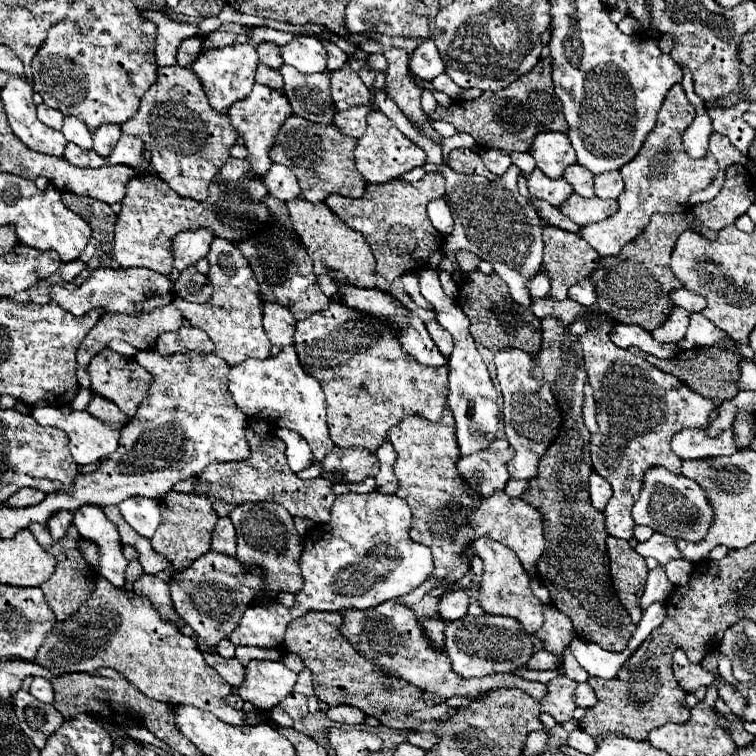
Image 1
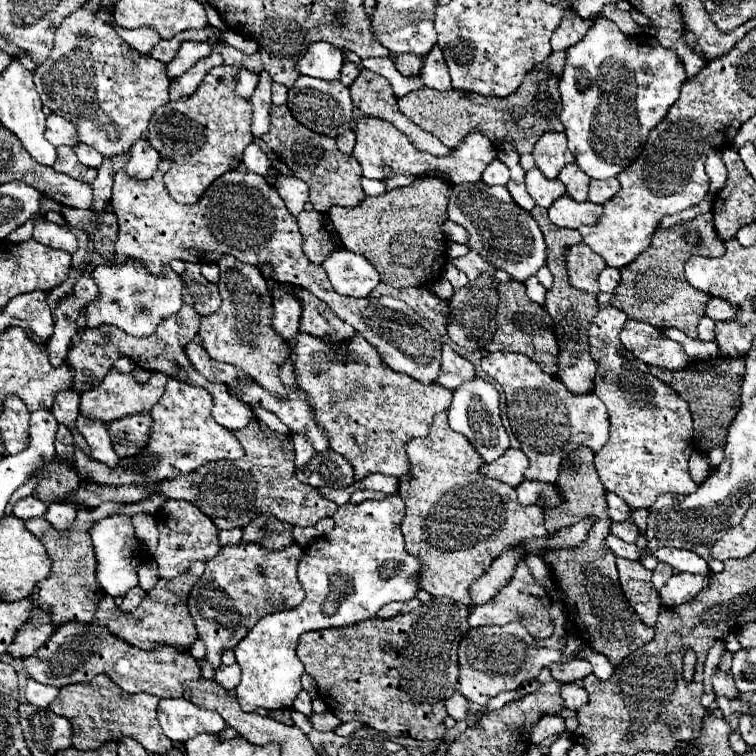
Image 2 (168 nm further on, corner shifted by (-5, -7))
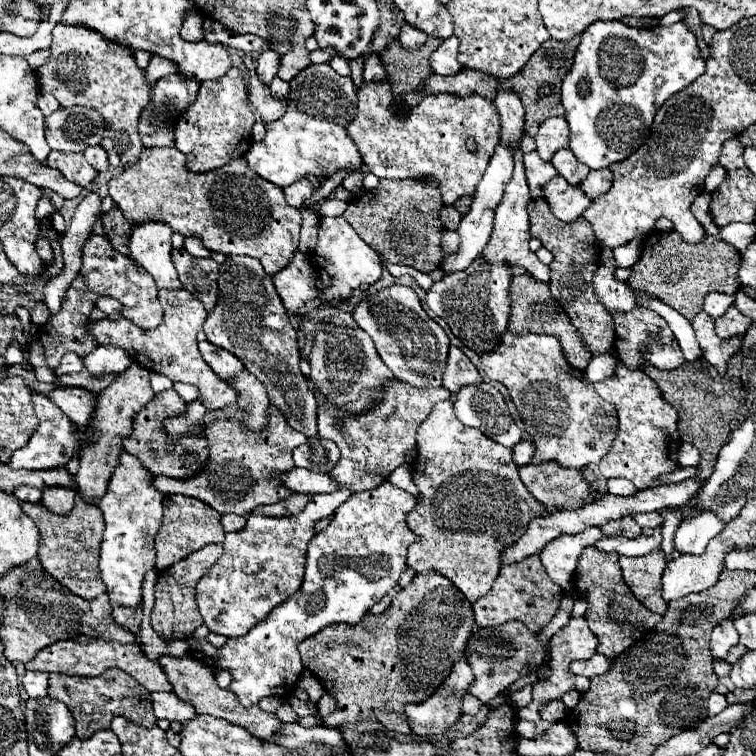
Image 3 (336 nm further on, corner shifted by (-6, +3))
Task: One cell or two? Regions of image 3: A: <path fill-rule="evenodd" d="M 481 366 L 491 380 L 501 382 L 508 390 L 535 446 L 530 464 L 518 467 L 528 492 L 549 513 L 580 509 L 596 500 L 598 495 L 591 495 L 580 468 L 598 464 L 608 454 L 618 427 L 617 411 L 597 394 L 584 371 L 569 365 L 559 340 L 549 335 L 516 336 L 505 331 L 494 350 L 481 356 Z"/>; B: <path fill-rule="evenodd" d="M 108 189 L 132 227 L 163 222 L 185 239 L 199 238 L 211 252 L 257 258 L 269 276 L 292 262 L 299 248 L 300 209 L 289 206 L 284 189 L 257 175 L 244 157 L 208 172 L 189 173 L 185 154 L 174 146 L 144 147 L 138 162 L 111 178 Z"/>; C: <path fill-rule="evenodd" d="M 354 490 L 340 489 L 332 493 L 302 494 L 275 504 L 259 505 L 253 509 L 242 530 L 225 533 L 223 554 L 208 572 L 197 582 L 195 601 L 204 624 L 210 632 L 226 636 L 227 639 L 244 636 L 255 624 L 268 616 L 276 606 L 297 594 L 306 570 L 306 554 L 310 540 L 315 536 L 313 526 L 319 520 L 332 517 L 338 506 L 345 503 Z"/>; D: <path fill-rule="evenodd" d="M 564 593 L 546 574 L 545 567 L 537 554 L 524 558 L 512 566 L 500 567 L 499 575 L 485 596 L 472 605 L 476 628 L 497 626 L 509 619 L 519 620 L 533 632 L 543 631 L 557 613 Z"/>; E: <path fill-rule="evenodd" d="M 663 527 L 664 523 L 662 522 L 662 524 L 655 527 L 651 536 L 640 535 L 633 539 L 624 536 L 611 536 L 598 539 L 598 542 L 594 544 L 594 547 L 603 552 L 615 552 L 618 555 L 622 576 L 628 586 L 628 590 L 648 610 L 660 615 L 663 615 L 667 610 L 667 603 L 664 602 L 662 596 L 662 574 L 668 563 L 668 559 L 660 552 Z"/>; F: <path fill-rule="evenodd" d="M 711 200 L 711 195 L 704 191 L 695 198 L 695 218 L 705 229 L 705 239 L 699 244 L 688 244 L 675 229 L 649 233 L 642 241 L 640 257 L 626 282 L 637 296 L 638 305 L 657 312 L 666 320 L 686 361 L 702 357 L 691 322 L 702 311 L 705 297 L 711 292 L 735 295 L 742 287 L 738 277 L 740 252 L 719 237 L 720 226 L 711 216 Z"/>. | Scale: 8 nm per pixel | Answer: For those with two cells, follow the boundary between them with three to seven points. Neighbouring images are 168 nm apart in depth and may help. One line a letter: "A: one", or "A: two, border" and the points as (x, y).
A: two, border (530, 463), (538, 464), (544, 461), (555, 461), (559, 465), (579, 469)
B: one
C: two, border (311, 495), (304, 507), (295, 515), (272, 517), (251, 514)
D: one
E: two, border (659, 549), (654, 549), (642, 555), (618, 555)
F: two, border (637, 296), (646, 295), (663, 301), (690, 322)

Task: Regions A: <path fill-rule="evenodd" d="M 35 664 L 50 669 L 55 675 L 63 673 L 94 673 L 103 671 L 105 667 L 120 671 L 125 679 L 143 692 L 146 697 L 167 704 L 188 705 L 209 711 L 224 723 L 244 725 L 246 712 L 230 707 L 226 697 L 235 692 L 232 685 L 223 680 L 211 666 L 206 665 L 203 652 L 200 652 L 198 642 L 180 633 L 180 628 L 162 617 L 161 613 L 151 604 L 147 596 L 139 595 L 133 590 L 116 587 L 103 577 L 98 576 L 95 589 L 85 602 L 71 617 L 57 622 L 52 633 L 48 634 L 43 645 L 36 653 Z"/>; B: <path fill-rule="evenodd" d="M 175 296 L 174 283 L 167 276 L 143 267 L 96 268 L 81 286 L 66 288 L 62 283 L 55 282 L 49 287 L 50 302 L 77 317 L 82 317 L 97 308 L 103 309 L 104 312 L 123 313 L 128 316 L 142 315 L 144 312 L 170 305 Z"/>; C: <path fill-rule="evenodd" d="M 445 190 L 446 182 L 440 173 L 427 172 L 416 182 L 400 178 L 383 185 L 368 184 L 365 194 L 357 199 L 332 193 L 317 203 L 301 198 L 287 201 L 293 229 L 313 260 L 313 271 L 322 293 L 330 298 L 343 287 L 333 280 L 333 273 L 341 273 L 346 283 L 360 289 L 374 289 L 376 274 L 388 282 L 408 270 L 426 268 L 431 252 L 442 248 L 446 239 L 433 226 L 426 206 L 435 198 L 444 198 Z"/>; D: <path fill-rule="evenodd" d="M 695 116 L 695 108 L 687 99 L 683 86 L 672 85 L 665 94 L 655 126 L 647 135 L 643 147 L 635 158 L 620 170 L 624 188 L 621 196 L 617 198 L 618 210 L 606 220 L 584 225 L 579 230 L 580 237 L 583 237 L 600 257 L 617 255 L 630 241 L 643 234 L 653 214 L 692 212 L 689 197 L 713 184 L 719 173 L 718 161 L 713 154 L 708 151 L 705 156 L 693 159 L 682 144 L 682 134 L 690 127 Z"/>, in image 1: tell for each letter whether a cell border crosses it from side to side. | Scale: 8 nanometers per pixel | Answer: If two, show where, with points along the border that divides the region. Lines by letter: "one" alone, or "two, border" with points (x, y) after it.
A: one
B: one
C: two, border (323, 202), (366, 239), (374, 256), (376, 273)
D: one

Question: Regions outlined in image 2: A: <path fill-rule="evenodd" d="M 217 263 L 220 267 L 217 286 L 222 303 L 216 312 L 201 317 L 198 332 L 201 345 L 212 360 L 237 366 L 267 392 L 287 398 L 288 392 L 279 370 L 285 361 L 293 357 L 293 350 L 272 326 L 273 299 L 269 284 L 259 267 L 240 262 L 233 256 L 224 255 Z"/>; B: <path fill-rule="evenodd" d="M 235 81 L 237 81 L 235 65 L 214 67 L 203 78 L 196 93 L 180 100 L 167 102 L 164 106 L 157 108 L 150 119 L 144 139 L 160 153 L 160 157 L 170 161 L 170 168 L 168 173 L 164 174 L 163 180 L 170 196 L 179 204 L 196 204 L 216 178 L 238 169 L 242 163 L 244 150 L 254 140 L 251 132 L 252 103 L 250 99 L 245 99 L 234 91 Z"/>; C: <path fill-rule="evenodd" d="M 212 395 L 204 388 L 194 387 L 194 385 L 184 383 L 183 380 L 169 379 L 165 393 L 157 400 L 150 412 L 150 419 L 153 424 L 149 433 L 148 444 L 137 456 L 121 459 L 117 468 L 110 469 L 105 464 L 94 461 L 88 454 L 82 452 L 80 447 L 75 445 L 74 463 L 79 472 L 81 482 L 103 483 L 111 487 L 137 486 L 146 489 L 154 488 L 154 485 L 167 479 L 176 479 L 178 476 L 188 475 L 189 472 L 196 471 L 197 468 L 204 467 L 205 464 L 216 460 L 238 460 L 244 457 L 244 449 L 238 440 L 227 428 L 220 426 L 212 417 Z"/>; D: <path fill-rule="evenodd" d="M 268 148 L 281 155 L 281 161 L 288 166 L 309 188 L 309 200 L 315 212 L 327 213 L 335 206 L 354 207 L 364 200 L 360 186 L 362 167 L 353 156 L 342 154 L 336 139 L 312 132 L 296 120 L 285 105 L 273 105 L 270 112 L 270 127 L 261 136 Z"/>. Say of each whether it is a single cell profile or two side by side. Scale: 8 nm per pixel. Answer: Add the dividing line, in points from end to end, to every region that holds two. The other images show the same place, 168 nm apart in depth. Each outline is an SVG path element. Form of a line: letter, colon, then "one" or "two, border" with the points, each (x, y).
A: one
B: one
C: one
D: one

